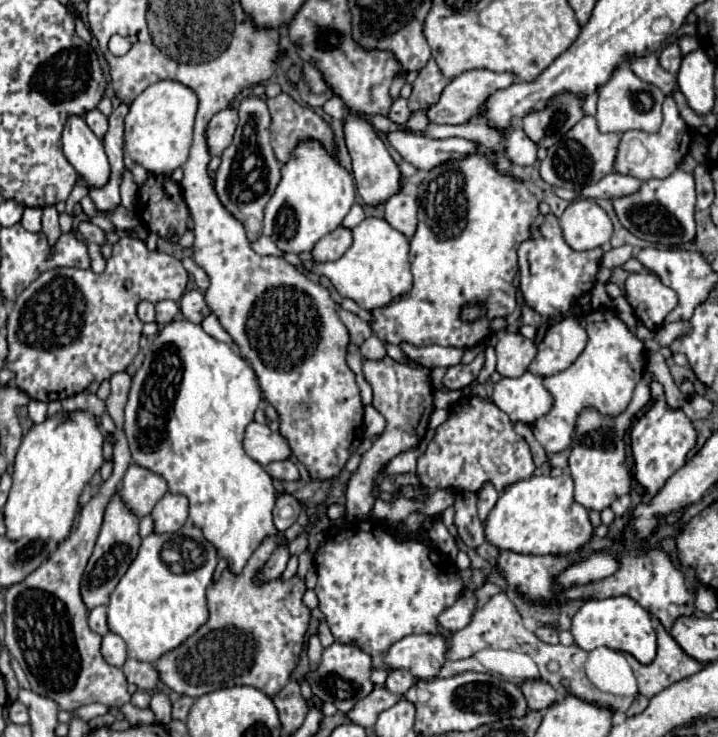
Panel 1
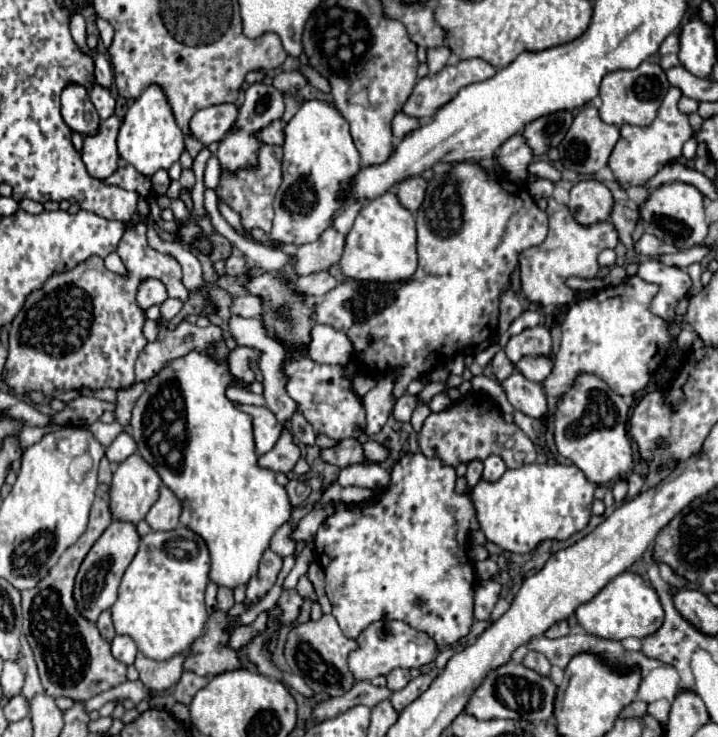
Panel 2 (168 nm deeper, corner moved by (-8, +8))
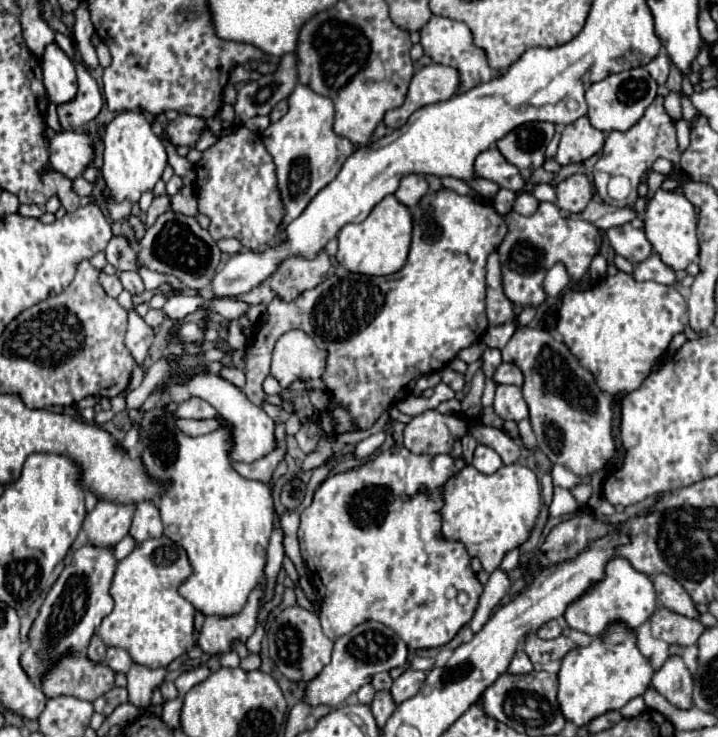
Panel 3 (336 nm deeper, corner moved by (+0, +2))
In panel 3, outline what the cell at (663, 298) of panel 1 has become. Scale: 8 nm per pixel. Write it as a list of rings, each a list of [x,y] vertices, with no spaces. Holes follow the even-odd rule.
[[[651,253],[645,261],[635,265],[633,277],[637,281],[657,281],[663,285],[673,285],[675,283],[675,273],[671,267],[667,267],[657,253]]]

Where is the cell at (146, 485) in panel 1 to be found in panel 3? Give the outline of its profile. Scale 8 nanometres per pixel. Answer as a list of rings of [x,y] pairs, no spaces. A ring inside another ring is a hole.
[[[99,501],[97,507],[87,513],[83,531],[87,541],[95,547],[115,547],[131,527],[135,505],[117,505],[111,501]]]

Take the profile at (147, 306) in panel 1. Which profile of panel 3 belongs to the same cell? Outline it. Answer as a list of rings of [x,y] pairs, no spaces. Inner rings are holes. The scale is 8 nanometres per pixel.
[[[121,271],[121,273],[119,273],[119,279],[121,279],[123,287],[125,287],[129,293],[141,293],[141,291],[145,289],[141,277],[137,275],[137,271]]]

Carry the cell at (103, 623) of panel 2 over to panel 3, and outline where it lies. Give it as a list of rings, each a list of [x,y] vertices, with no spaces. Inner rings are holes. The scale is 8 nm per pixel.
[[[95,635],[95,637],[91,639],[89,647],[87,647],[87,657],[89,657],[91,661],[97,661],[97,663],[103,663],[103,659],[105,659],[105,651],[107,651],[105,643],[103,643],[103,641],[99,639],[99,635]]]

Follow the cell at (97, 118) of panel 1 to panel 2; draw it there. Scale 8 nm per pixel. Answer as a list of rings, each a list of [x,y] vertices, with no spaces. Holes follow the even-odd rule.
[[[95,83],[93,89],[89,91],[89,97],[91,97],[91,103],[95,105],[95,109],[97,109],[97,113],[99,113],[99,117],[103,121],[113,115],[113,111],[115,111],[115,99],[111,97],[111,93],[107,89],[103,89],[103,87],[99,87]]]

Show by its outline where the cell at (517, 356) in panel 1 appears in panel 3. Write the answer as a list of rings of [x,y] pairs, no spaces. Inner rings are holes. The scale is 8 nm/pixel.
[[[517,327],[511,341],[501,349],[503,361],[513,363],[523,373],[523,397],[529,407],[529,421],[539,449],[551,463],[563,465],[577,477],[599,471],[615,453],[611,437],[611,401],[601,391],[593,375],[581,367],[569,347],[543,329]]]

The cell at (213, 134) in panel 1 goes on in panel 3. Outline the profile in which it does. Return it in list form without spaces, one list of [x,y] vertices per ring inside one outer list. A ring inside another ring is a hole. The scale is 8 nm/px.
[[[179,115],[167,123],[167,135],[173,145],[195,145],[205,127],[205,121],[191,115]]]

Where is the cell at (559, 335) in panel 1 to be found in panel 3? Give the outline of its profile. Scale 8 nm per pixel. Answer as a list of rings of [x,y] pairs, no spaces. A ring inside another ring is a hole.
[[[501,363],[501,365],[495,369],[495,373],[493,373],[493,381],[495,381],[497,385],[509,383],[509,385],[521,387],[521,385],[523,385],[523,373],[521,373],[513,363]]]

